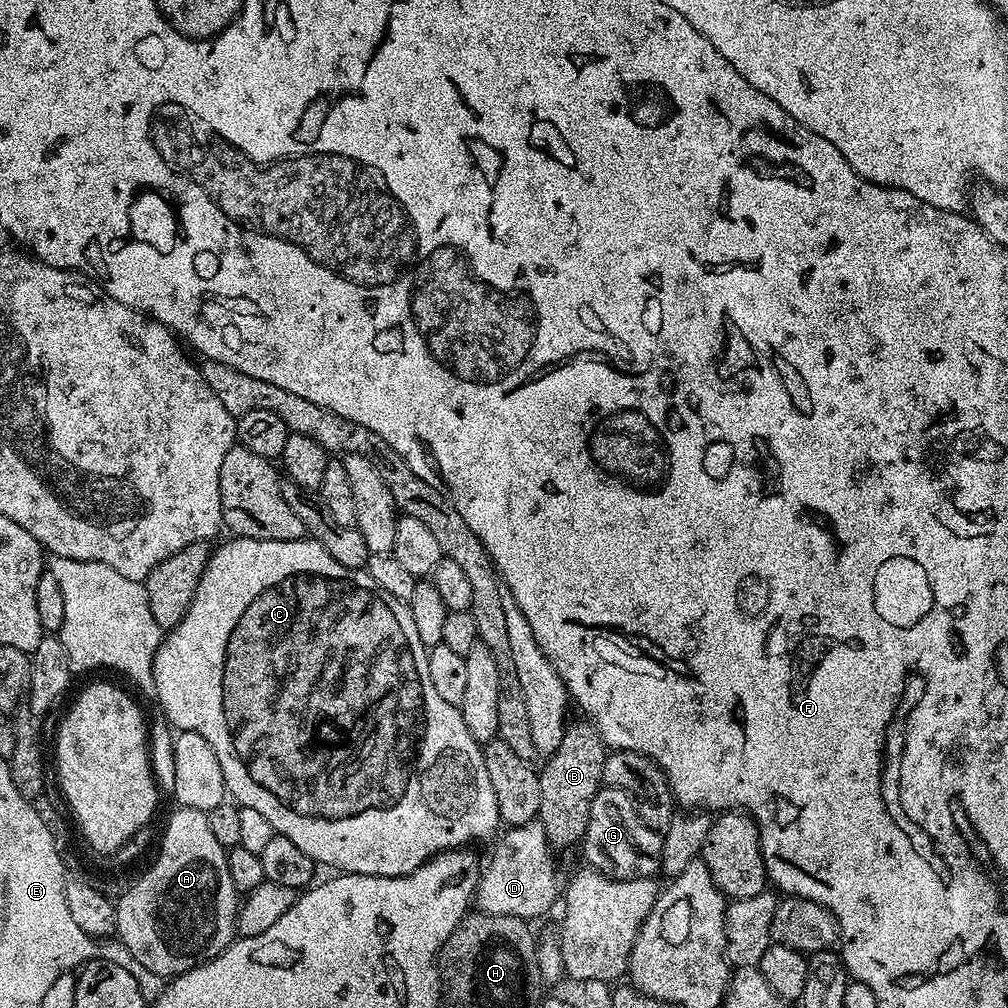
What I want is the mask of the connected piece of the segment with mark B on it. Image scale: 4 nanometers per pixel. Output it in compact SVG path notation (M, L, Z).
M584 718L579 719L576 721L573 719L565 727L564 737L558 746L558 750L554 750L554 754L543 761L544 768L541 767L539 769L542 802L540 803L538 823L543 826L549 844L556 850L560 850L560 848L572 848L575 844L577 847L577 844L583 841L586 822L590 814L590 802L594 802L594 794L598 794L598 790L604 784L602 766L604 765L606 755L605 742L591 722Z

